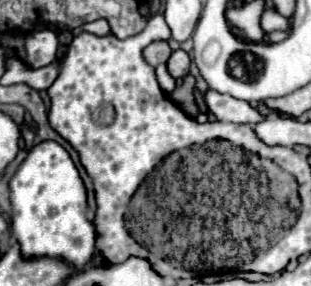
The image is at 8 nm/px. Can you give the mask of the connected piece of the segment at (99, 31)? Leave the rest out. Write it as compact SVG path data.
M99 19L80 27L80 29L72 30L73 37L79 35L84 29L88 29L88 32L96 34L98 36L106 36L110 33L108 22L105 19Z

